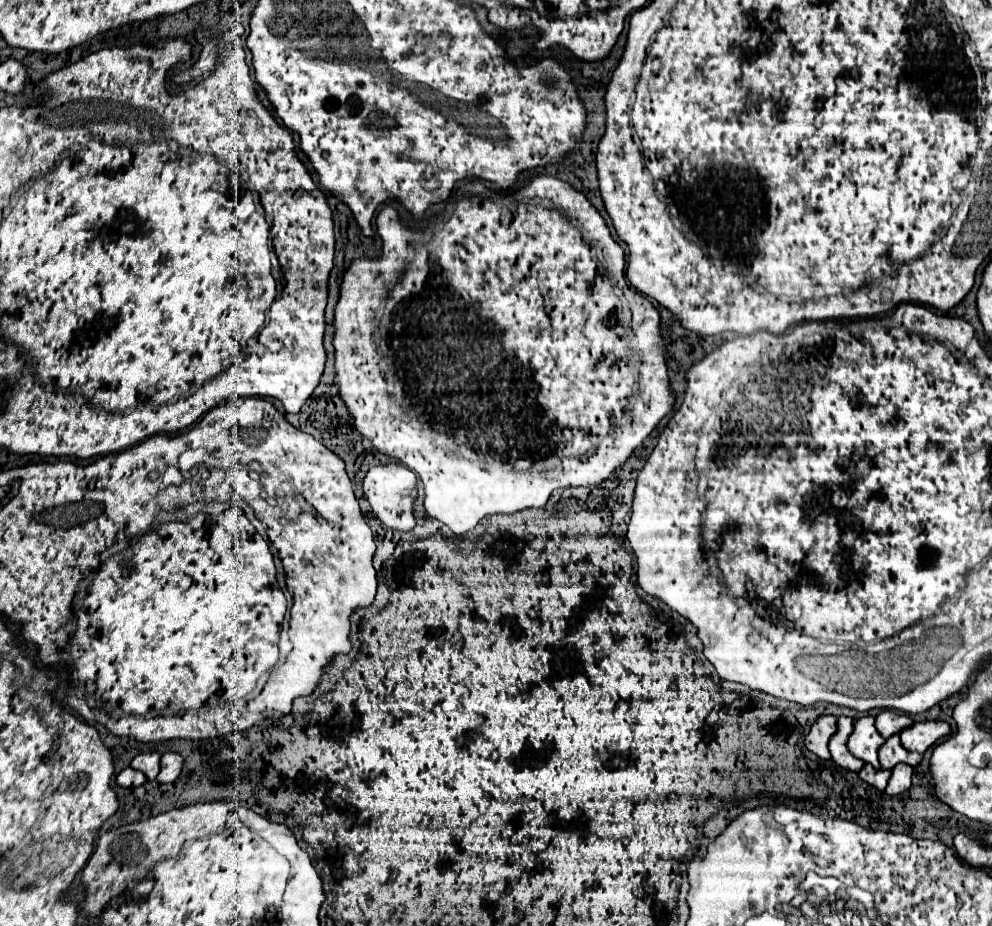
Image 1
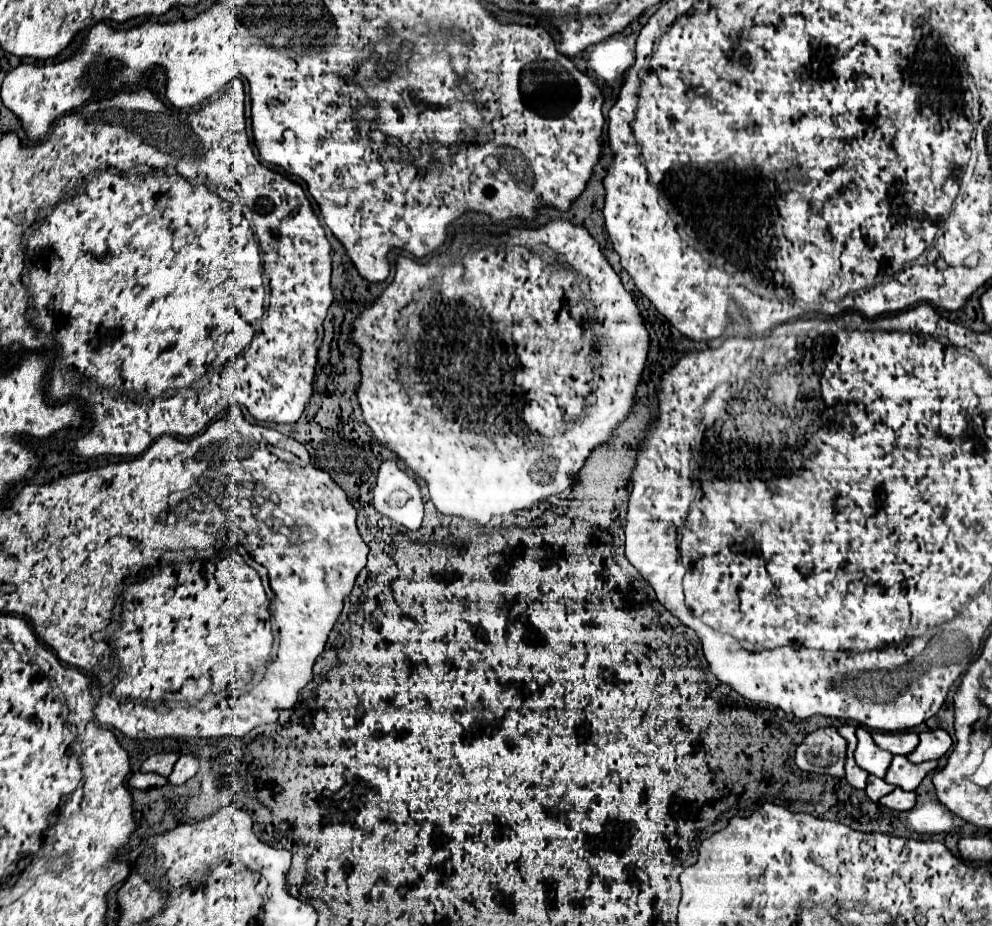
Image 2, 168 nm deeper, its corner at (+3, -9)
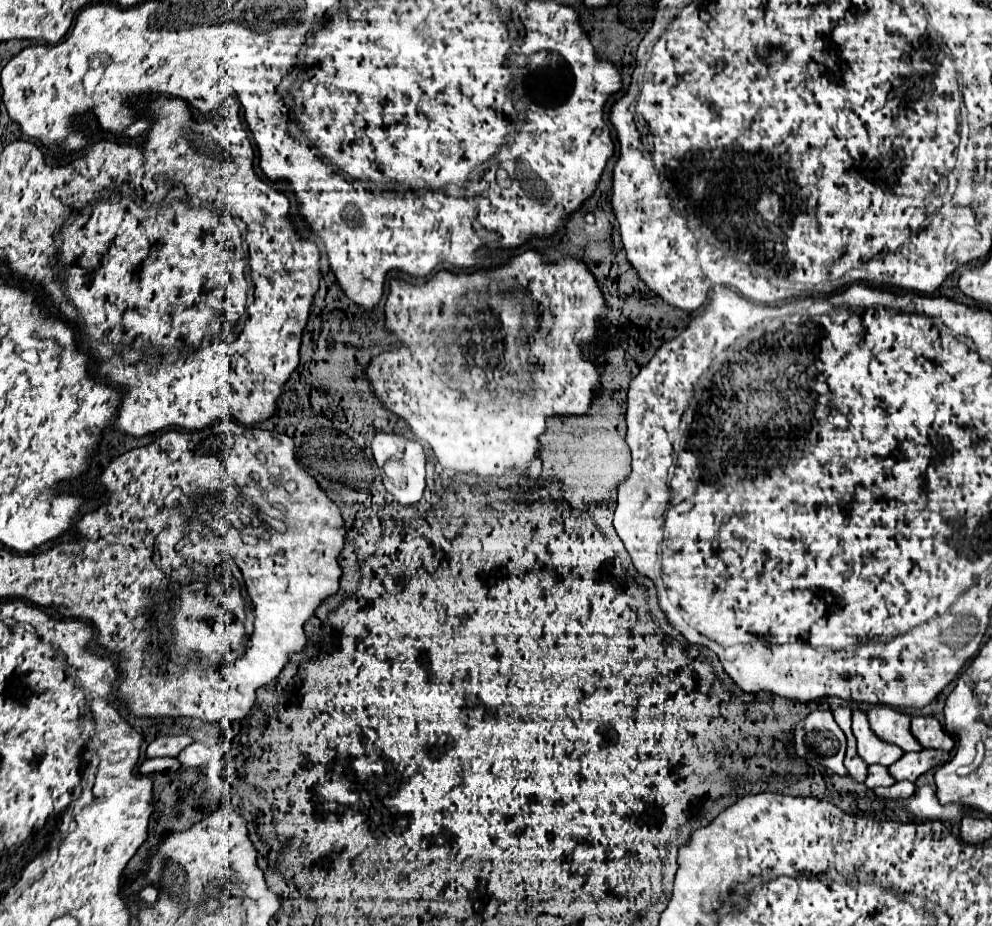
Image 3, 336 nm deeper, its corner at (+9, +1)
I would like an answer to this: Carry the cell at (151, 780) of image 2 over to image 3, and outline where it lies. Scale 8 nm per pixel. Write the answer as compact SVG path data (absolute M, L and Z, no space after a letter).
M148 758L142 766L140 772L142 774L154 774L154 772L166 772L166 770L178 770L180 762L178 758Z

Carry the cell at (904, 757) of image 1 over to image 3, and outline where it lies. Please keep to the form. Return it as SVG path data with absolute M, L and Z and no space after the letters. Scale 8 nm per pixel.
M922 750L922 752L908 752L898 762L894 762L888 770L896 780L918 780L930 768L942 766L950 760L950 754L944 750Z

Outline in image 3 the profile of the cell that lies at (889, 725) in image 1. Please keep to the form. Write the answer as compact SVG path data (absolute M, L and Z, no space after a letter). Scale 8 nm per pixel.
M876 706L868 712L872 730L886 742L900 746L904 752L920 752L922 746L910 732L910 716L890 706Z

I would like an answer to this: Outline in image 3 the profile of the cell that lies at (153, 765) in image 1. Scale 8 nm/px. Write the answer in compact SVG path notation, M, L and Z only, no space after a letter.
M186 734L182 736L160 736L154 742L150 742L146 754L150 758L158 758L158 756L178 756L180 750L184 750L186 746L190 746L194 740Z

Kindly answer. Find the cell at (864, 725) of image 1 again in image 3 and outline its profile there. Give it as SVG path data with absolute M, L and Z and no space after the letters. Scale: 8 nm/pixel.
M864 710L852 712L852 730L858 740L858 754L866 764L890 766L902 758L902 750L890 742L880 740L868 726L868 714Z

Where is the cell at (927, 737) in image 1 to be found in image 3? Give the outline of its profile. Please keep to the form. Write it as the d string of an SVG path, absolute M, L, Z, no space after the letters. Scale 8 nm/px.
M914 716L912 718L912 734L924 748L940 748L952 750L954 736L942 728L942 724L932 716Z

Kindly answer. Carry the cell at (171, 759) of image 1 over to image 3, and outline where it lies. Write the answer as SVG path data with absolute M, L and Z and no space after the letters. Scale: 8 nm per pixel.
M194 742L190 744L188 748L184 748L180 754L178 754L178 760L182 762L184 768L196 768L196 766L202 766L208 762L208 748L200 742Z

